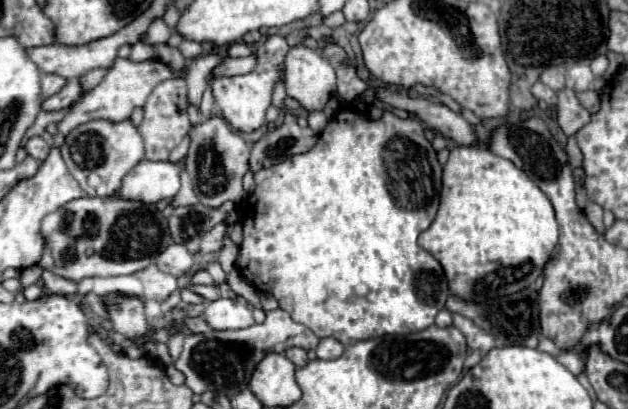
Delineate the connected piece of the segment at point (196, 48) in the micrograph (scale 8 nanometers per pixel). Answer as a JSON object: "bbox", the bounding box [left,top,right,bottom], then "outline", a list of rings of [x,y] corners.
{"bbox":[179,40,203,60],"outline":[[[183,40],[183,42],[179,44],[179,50],[181,50],[181,54],[183,54],[187,60],[191,60],[191,58],[201,56],[203,46],[201,46],[199,42],[193,42],[193,40]]]}

